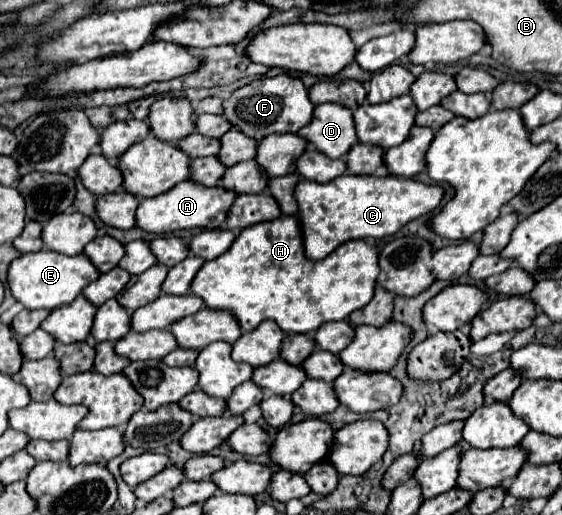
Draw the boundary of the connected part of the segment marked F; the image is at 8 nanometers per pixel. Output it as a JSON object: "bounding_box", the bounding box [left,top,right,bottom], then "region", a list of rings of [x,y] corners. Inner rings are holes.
{"bounding_box":[223,73,315,141],"region":[[[283,73],[277,77],[257,79],[233,91],[231,97],[223,101],[223,115],[241,133],[247,133],[247,137],[255,141],[261,141],[271,133],[297,133],[303,125],[311,121],[313,107],[315,105],[311,103],[303,81]]]}

